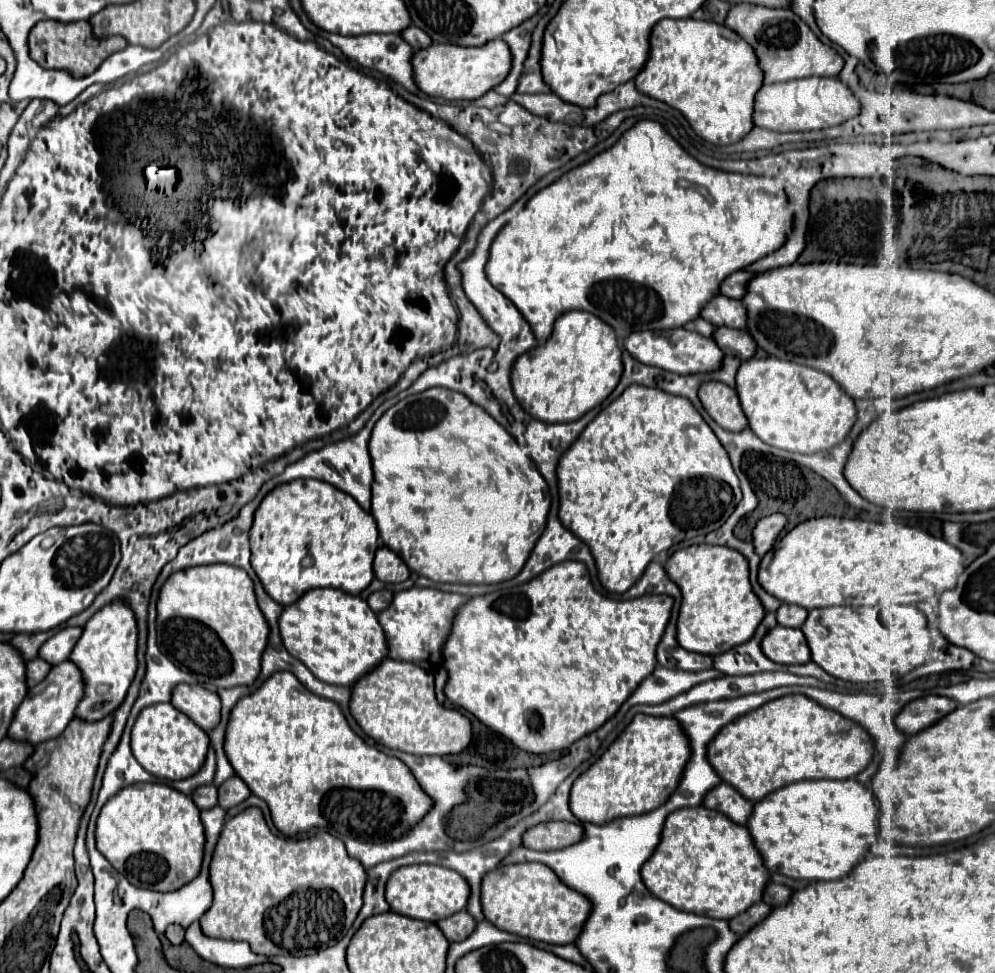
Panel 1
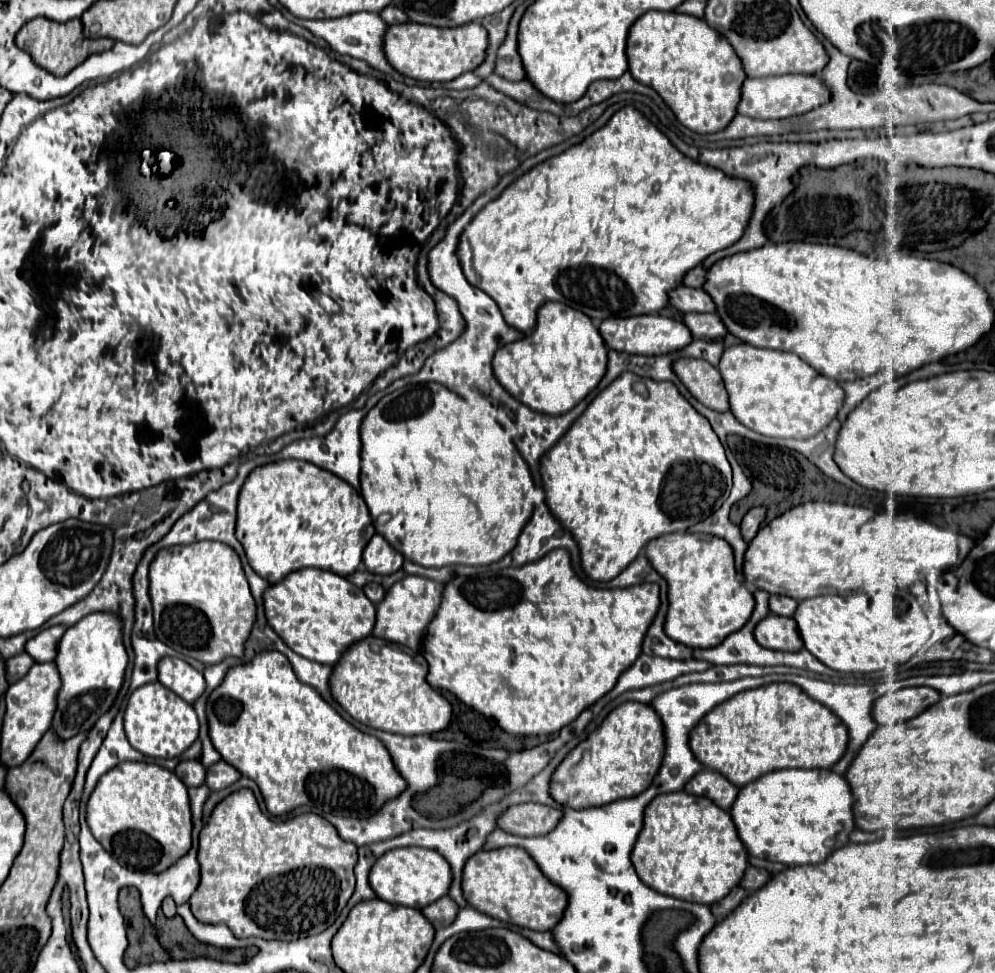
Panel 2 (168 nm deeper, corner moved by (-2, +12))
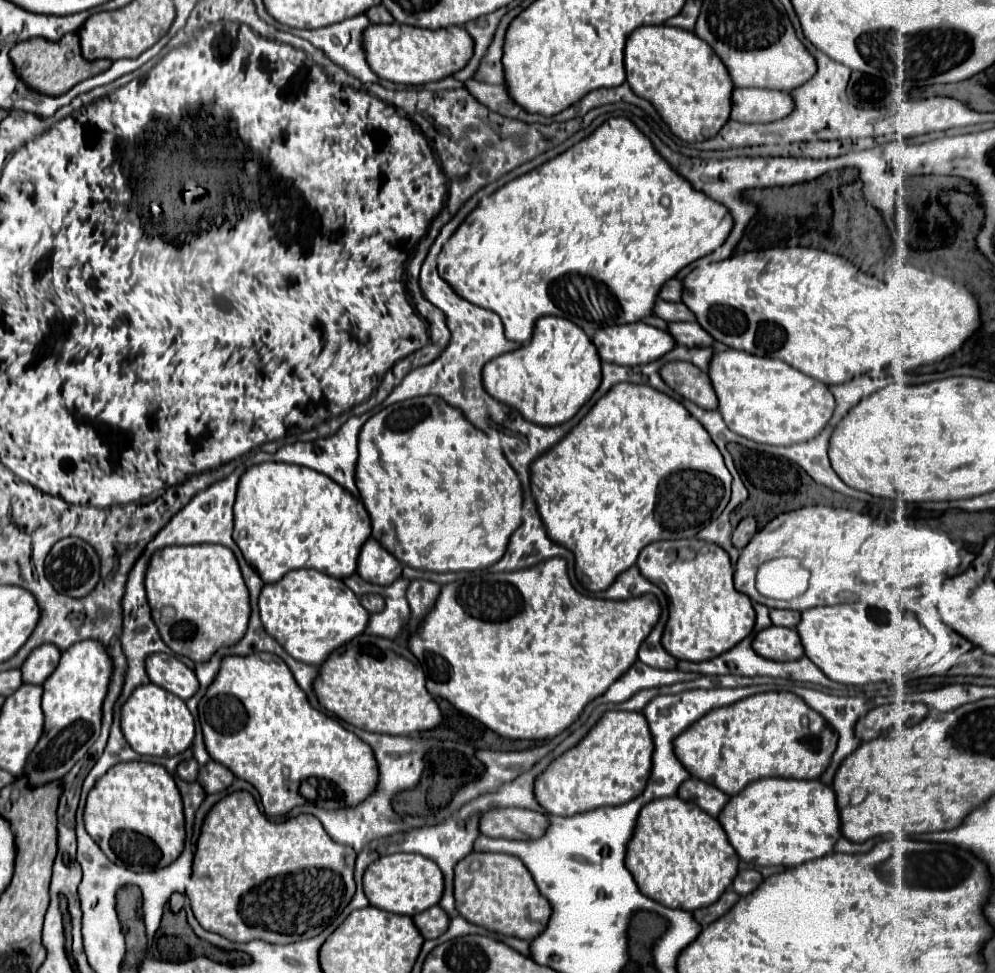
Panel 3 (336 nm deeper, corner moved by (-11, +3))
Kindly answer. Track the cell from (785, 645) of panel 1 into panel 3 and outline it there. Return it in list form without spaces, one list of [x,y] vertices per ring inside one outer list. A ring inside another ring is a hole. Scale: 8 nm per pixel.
[[[771,625],[763,629],[755,639],[753,639],[753,649],[757,653],[781,653],[779,657],[767,657],[773,661],[785,661],[785,659],[801,659],[803,657],[803,647],[799,641],[799,635],[795,629],[789,627],[777,627]]]

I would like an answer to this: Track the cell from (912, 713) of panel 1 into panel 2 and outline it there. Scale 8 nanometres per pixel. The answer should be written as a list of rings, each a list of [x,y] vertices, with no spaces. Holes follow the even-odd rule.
[[[904,688],[898,692],[888,692],[874,700],[872,718],[876,724],[896,724],[916,714],[924,712],[928,706],[936,704],[940,694],[932,688]]]

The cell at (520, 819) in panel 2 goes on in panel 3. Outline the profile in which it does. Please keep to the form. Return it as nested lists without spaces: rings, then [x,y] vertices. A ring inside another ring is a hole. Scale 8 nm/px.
[[[497,807],[487,811],[481,817],[481,833],[489,837],[505,837],[505,839],[539,839],[545,835],[549,827],[549,819],[543,813],[515,807]]]

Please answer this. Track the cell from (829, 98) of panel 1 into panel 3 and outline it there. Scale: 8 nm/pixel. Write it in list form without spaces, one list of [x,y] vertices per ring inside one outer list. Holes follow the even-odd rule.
[[[735,89],[731,119],[741,123],[773,123],[793,111],[793,97],[775,89]]]

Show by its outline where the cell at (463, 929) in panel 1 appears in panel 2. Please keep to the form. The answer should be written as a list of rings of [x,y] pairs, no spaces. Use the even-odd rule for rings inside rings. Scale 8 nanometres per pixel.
[[[444,896],[444,898],[438,898],[436,902],[432,902],[430,906],[424,906],[422,914],[438,930],[438,928],[444,928],[444,926],[454,922],[454,918],[458,914],[458,906],[452,898]]]

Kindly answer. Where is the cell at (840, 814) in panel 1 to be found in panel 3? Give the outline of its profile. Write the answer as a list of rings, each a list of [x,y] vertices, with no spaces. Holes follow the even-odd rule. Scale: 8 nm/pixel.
[[[759,779],[747,785],[739,795],[733,795],[719,815],[719,821],[739,853],[739,857],[753,865],[783,865],[797,867],[801,863],[821,859],[835,851],[835,843],[843,837],[835,791],[821,781],[795,779]]]

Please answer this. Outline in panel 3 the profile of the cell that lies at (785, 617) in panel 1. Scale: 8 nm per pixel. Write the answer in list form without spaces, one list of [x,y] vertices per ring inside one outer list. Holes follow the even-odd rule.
[[[771,609],[771,621],[781,627],[797,627],[797,623],[801,621],[801,613],[791,609]]]

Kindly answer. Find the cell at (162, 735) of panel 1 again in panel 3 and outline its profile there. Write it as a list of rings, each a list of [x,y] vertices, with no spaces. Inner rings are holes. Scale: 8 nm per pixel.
[[[153,683],[137,687],[121,707],[121,729],[131,749],[149,757],[175,757],[189,749],[195,739],[195,719],[185,701]]]

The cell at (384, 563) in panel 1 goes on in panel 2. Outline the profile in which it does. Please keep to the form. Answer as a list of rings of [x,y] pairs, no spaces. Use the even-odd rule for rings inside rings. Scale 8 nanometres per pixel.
[[[374,534],[362,552],[362,564],[372,574],[394,574],[402,568],[402,562],[402,554],[392,550],[392,546],[388,546],[380,534]]]

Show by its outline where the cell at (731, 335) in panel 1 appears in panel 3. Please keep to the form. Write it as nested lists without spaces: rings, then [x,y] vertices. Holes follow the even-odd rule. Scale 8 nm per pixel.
[[[696,322],[669,323],[669,333],[679,345],[711,347],[713,338]]]

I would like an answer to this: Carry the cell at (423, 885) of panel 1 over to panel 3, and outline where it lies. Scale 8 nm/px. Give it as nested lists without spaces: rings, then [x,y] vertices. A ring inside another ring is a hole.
[[[395,853],[395,855],[381,857],[367,867],[365,877],[363,877],[363,887],[373,907],[399,913],[399,915],[413,915],[441,901],[445,879],[437,863],[433,863],[431,859],[417,853]]]

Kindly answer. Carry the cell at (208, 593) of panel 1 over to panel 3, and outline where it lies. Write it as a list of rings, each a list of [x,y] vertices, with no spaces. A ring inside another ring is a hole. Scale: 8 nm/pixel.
[[[223,545],[165,547],[151,557],[145,575],[147,601],[165,645],[195,663],[207,663],[219,649],[237,645],[247,633],[249,589],[231,549]]]

